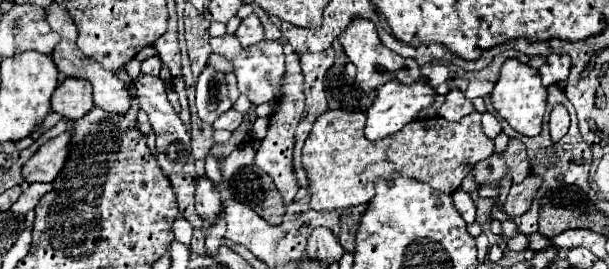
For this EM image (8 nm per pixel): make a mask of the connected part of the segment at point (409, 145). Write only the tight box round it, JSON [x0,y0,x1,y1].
[302,110,494,212]

